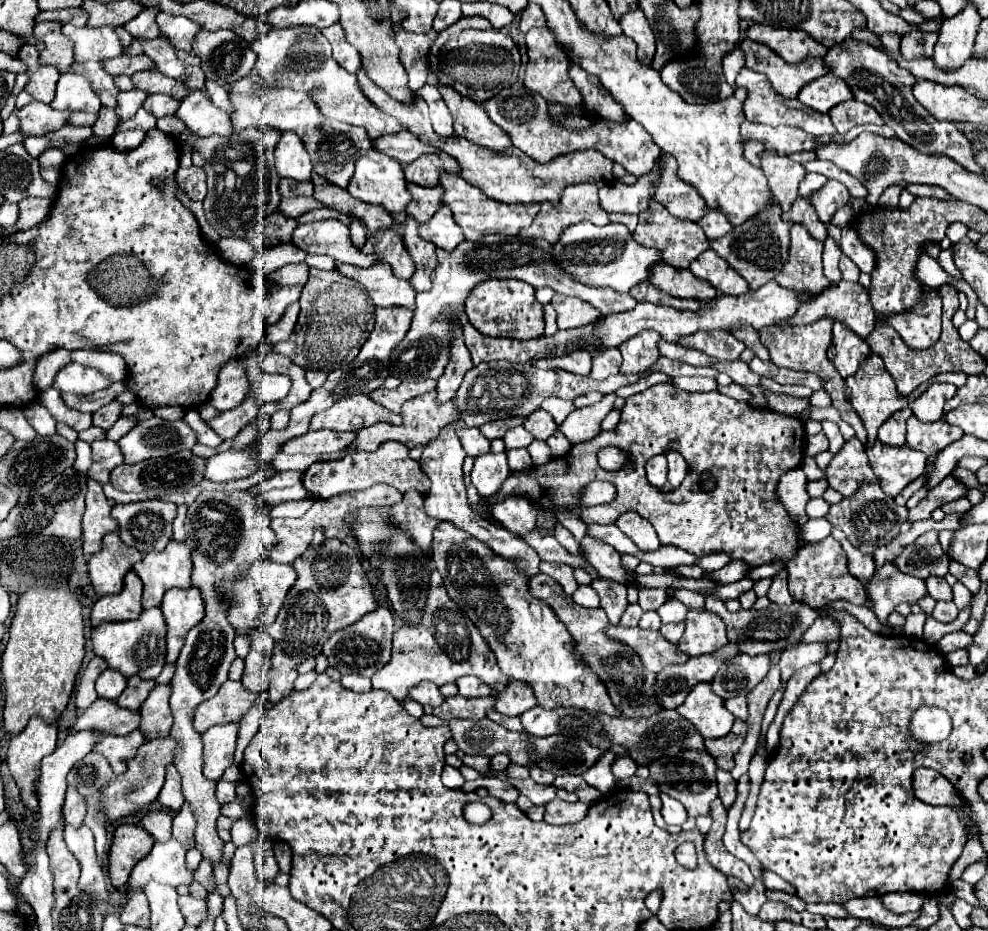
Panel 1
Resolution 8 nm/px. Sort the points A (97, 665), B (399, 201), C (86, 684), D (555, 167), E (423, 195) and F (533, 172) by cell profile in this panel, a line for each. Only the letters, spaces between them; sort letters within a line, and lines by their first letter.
A C
B
D F
E

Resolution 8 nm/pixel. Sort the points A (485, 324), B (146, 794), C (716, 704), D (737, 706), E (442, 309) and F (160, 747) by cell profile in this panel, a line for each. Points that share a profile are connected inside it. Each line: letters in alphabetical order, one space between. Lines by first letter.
A
B F
C
D
E

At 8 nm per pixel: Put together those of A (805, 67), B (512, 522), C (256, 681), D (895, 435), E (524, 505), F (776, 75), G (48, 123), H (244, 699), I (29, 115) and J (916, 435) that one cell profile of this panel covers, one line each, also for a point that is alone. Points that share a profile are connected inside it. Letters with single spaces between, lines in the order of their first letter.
A F
B E
C
D
G I
H
J

